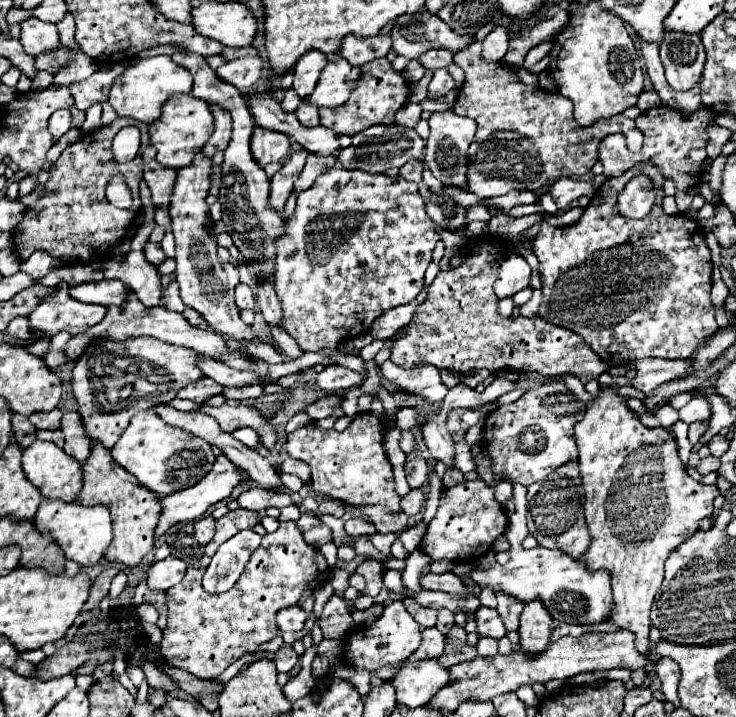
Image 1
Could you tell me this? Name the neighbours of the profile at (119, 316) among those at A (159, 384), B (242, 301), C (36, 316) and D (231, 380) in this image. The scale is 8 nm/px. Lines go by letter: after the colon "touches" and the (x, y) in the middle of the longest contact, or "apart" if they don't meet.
A: touches (140, 336)
B: apart
C: touches (93, 325)
D: touches (234, 368)

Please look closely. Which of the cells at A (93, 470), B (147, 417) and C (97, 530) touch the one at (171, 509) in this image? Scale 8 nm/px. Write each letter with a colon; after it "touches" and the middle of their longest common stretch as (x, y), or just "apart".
A: touches (158, 518)
B: touches (194, 484)
C: apart

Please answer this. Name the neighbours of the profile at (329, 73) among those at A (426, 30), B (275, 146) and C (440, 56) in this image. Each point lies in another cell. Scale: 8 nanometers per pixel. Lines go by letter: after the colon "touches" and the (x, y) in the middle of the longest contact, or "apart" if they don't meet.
A: apart
B: apart
C: apart

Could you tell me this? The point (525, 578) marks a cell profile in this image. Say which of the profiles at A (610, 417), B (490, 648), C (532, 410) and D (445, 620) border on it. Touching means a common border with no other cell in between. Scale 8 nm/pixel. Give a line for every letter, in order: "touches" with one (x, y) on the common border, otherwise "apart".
A: touches (610, 583)
B: apart
C: touches (520, 484)
D: apart

